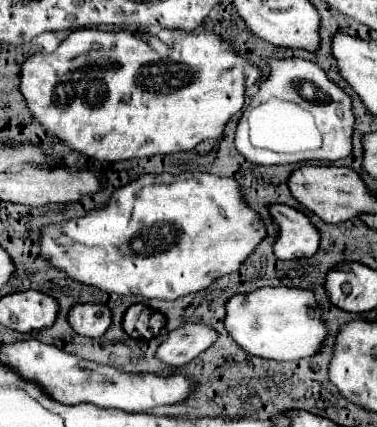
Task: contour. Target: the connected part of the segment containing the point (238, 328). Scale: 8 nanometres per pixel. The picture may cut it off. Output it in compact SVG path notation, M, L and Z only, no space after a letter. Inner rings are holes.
M262 287L248 295L234 295L226 305L226 329L232 339L248 353L264 359L294 361L310 357L322 349L328 327L316 295L298 287ZM314 307L314 315L312 315Z

